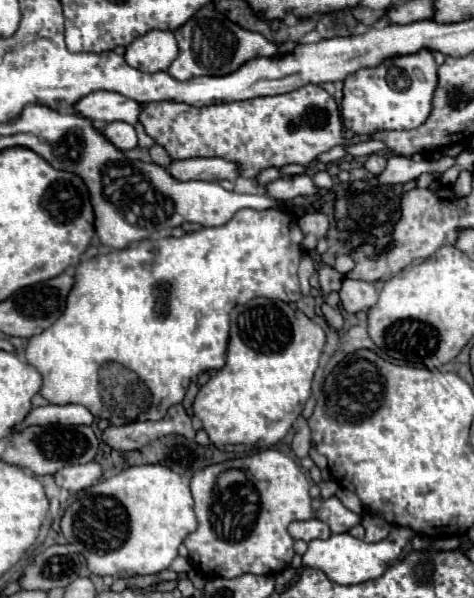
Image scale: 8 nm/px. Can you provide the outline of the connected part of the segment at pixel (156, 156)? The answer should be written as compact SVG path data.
M160 145L150 147L150 157L152 157L152 161L154 161L154 163L158 163L158 165L162 165L162 167L168 167L168 165L172 163L172 157L168 157L166 149L164 149L164 147L160 147Z

